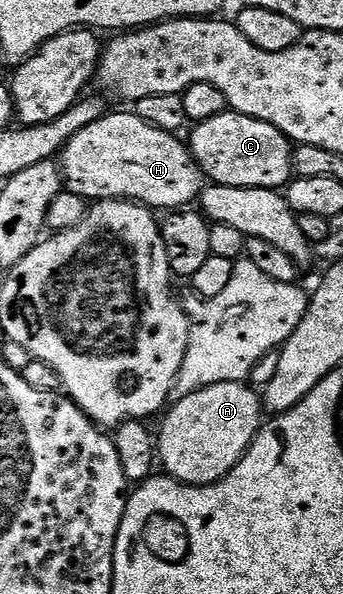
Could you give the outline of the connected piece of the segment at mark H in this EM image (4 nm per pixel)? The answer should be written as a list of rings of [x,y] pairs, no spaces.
[[[132,110],[106,113],[99,121],[87,125],[87,129],[79,129],[75,137],[67,141],[67,145],[59,156],[59,166],[64,186],[81,199],[100,201],[103,199],[132,199],[144,203],[150,209],[157,207],[173,207],[169,209],[185,209],[196,204],[202,191],[207,186],[205,175],[197,164],[188,146],[181,143],[176,134],[163,129],[155,129],[147,121],[143,121]]]

